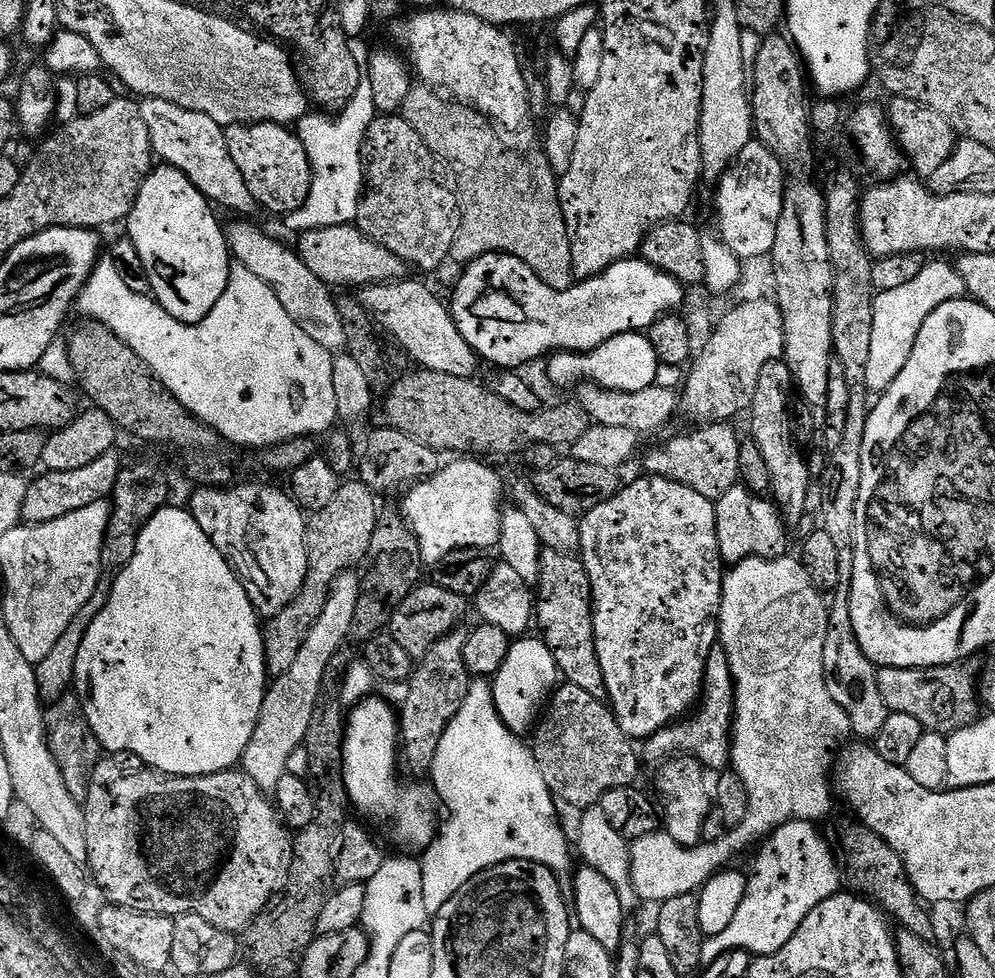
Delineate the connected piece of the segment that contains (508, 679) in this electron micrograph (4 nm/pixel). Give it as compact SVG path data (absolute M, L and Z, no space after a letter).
M520 638L509 647L506 662L491 681L492 701L496 704L502 722L511 732L524 734L537 723L551 695L558 687L558 669L554 654L544 645L543 639Z

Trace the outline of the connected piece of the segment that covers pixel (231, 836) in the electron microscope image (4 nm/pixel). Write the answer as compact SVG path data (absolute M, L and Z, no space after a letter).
M112 754L102 758L90 778L88 797L82 801L84 837L88 847L86 864L89 864L87 867L90 869L91 879L93 876L97 886L104 891L105 901L108 904L116 904L119 908L129 908L132 912L146 912L152 918L197 916L206 918L210 926L218 926L218 930L223 932L243 933L254 917L272 901L272 897L283 889L288 872L292 869L293 833L286 827L277 805L269 797L268 801L264 796L267 796L265 789L258 787L243 770L229 770L213 776L165 776L163 772L149 768L136 756Z

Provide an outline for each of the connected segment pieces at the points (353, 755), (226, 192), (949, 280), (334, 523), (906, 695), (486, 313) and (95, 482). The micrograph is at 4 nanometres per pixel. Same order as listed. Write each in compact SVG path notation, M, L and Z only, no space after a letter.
M372 694L357 703L352 709L347 713L344 725L344 781L351 807L355 811L357 808L365 816L365 818L363 817L365 821L377 820L380 824L392 824L392 836L396 839L398 847L408 851L405 853L423 853L434 842L442 823L440 796L428 782L408 782L412 784L400 785L400 780L396 777L400 722L397 719L397 709L388 700Z
M145 99L140 104L140 117L146 122L151 151L155 155L157 152L167 167L186 174L213 205L221 204L232 212L241 212L239 215L244 218L254 217L258 205L254 194L250 194L250 186L246 186L246 178L242 178L242 170L238 170L234 158L230 158L225 125L214 122L214 118L206 118L206 114L174 106L174 102L165 100Z
M936 258L928 262L916 278L906 286L895 287L877 295L874 302L874 335L870 341L870 362L866 366L866 384L872 394L882 394L902 374L902 366L910 358L910 350L914 350L914 342L918 338L918 330L922 330L922 322L938 310L938 306L949 304L952 300L961 299L965 295L964 283L958 270L944 258Z
M348 482L341 483L338 494L334 494L334 499L330 502L330 506L326 506L326 510L315 513L309 519L308 522L308 573L306 574L306 582L302 586L302 590L298 594L298 598L294 598L294 602L290 602L290 606L283 608L277 616L271 617L263 625L264 629L264 664L268 667L269 677L275 678L286 674L286 670L290 670L290 666L294 666L294 661L298 659L298 650L302 650L302 642L306 642L306 634L310 634L310 630L314 630L314 622L318 622L318 618L322 618L322 609L326 607L326 598L330 598L330 590L334 586L336 579L343 573L355 569L356 563L363 561L368 555L370 550L370 538L374 538L374 526L376 525L378 519L378 507L376 508L376 500L378 500L377 493L373 492L367 484L361 484L359 482L353 482L353 484L348 484Z
M967 663L948 664L944 668L882 668L877 667L878 690L882 693L882 702L886 702L889 713L910 714L918 718L922 726L930 732L951 734L959 728L970 726L978 718L978 676L968 669Z
M491 252L463 265L460 281L452 292L450 311L462 338L474 349L481 361L497 364L500 370L520 370L523 364L539 356L562 352L593 352L610 338L627 332L643 333L661 316L677 311L684 300L685 285L670 274L660 272L643 258L629 258L610 265L589 280L580 280L564 292L554 290L522 262L505 252Z
M112 449L102 454L97 461L79 470L45 471L43 475L32 480L27 488L23 502L23 521L29 524L45 524L73 513L85 506L109 499L116 488L118 474L124 467L119 449Z

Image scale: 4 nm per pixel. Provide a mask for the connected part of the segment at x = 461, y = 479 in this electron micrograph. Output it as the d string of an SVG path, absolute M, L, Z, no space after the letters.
M456 458L453 464L445 463L439 472L421 480L407 493L404 500L402 515L408 521L412 533L418 538L420 553L425 565L435 566L440 563L446 554L459 548L482 548L492 550L500 542L500 521L502 507L500 508L500 495L505 495L506 484L500 481L500 476L488 464L483 464L480 458Z

